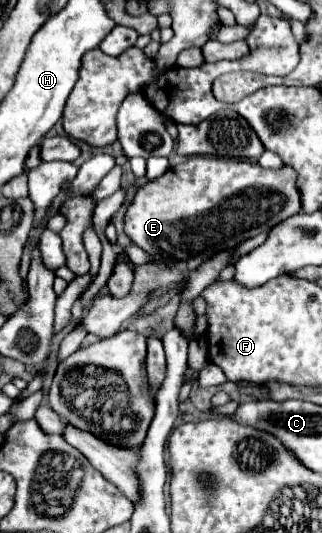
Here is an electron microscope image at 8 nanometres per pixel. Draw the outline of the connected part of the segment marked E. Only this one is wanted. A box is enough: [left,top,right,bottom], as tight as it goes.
[82,157,300,339]

